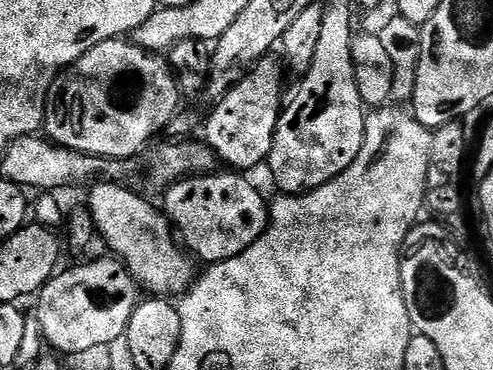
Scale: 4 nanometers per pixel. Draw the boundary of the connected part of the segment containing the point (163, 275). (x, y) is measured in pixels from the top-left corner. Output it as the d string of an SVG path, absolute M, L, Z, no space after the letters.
M100 180L91 187L86 206L92 211L97 235L104 237L105 244L112 249L109 251L124 263L141 291L149 290L149 295L169 300L183 295L198 274L192 267L193 259L178 241L163 209L159 205L151 206L142 195L120 185L124 184Z

